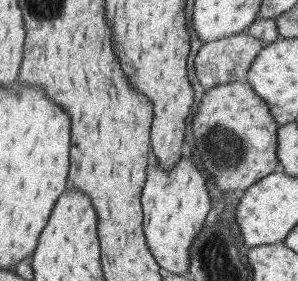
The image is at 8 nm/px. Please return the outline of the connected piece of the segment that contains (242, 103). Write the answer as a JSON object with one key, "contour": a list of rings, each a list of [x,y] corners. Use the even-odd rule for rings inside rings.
{"contour":[[[244,80],[220,84],[205,91],[191,127],[196,166],[221,190],[247,191],[281,167],[277,159],[279,125],[268,104]]]}

